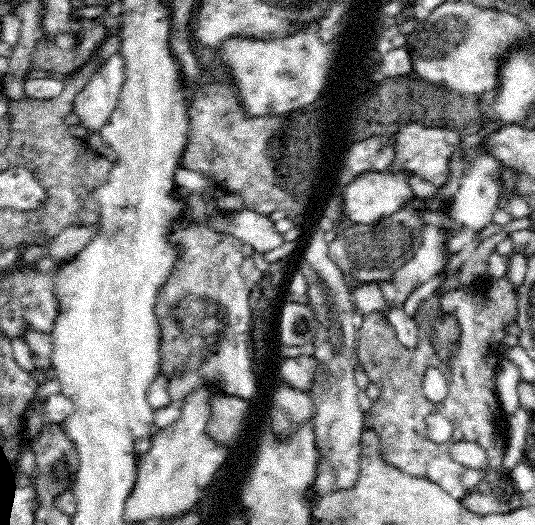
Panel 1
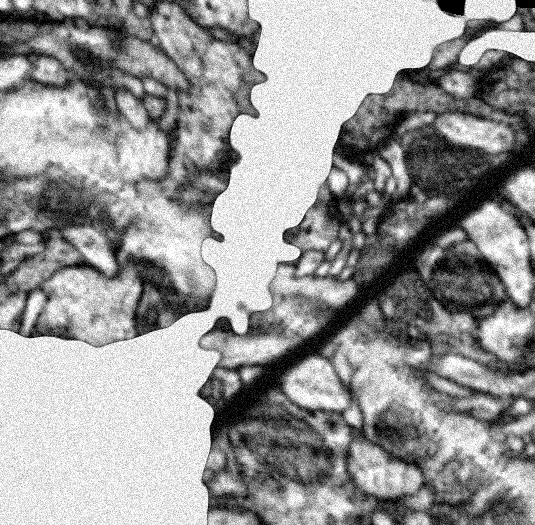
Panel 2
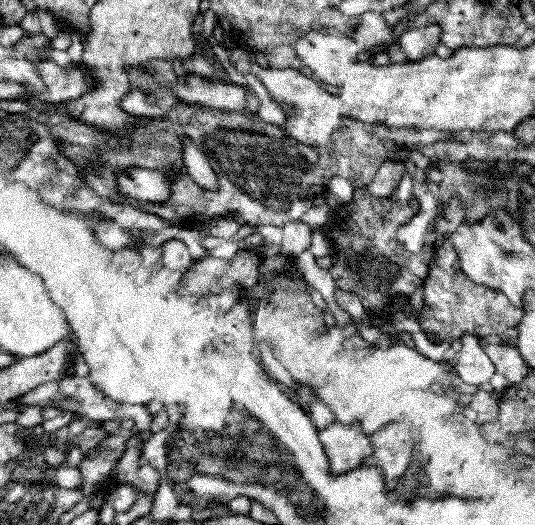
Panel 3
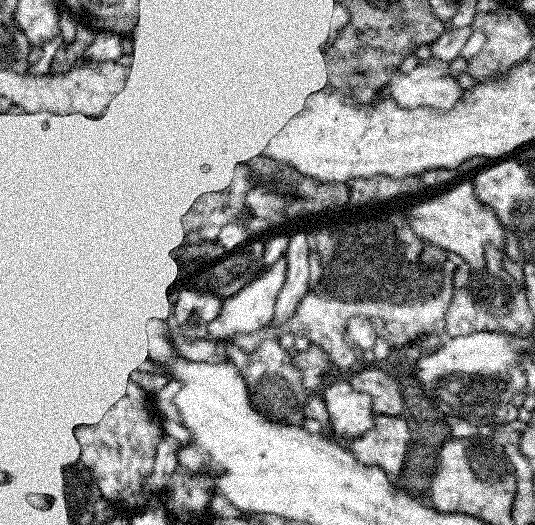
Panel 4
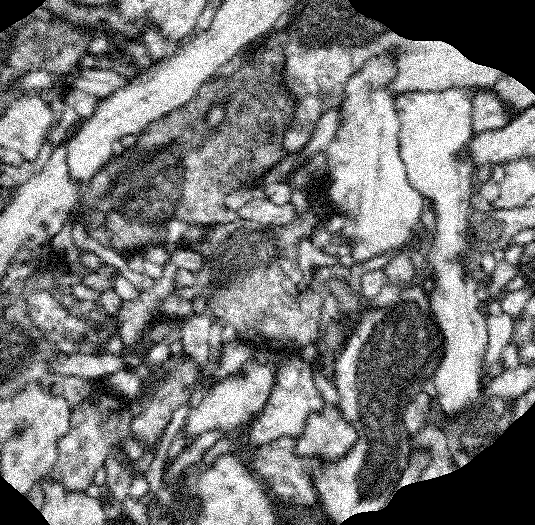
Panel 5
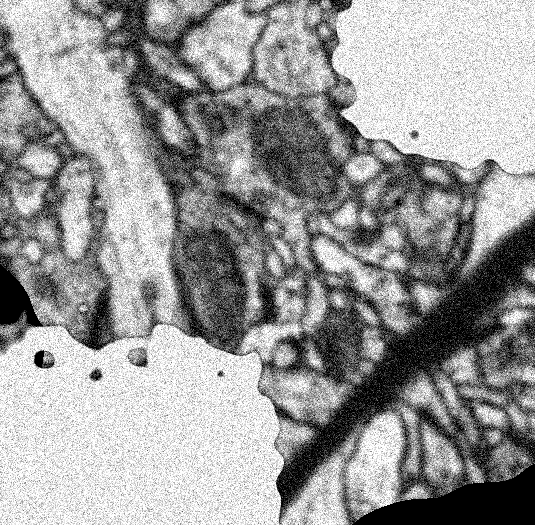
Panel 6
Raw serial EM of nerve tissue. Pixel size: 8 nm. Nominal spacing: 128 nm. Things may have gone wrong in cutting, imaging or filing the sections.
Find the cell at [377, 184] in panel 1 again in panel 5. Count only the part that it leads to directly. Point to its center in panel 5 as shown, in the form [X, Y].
[328, 435]

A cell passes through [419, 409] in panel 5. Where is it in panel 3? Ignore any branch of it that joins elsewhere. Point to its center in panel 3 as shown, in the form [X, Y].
[262, 516]

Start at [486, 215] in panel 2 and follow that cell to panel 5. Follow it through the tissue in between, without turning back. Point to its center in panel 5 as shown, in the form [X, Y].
[72, 518]

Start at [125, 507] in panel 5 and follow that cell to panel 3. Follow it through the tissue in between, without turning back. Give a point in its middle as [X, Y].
[488, 406]

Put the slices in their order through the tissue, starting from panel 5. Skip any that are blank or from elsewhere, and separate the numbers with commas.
5, 3, 6, 4, 1, 2

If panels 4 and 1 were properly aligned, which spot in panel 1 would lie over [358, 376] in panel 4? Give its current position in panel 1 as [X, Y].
[350, 184]

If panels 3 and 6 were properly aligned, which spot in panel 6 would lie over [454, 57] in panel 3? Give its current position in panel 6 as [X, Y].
[66, 134]

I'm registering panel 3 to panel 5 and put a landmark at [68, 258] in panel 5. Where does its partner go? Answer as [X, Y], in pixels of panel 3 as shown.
[378, 156]

